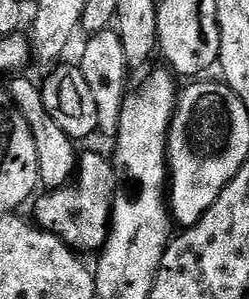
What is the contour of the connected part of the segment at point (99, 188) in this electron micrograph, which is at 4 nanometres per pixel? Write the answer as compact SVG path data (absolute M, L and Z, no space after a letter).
M85 151L78 157L76 188L66 186L55 191L44 191L34 201L34 223L46 232L65 238L71 246L95 244L102 246L111 235L111 208L115 205L115 194L119 190L119 177L114 163L111 164L99 152Z

